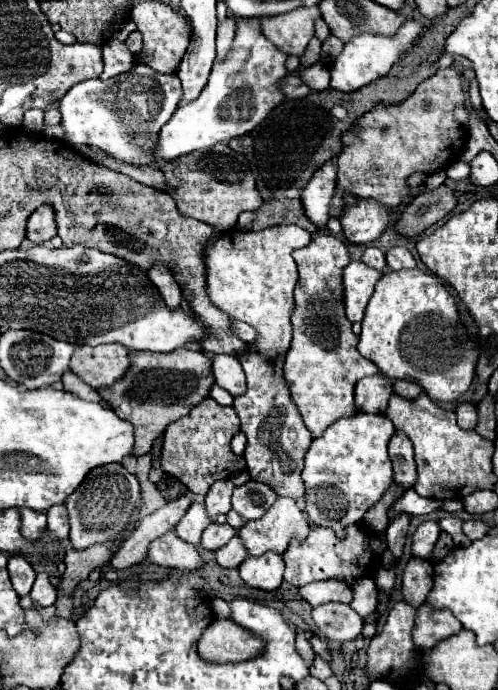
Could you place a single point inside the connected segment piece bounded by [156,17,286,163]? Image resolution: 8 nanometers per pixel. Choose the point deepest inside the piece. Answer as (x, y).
(242, 90)

